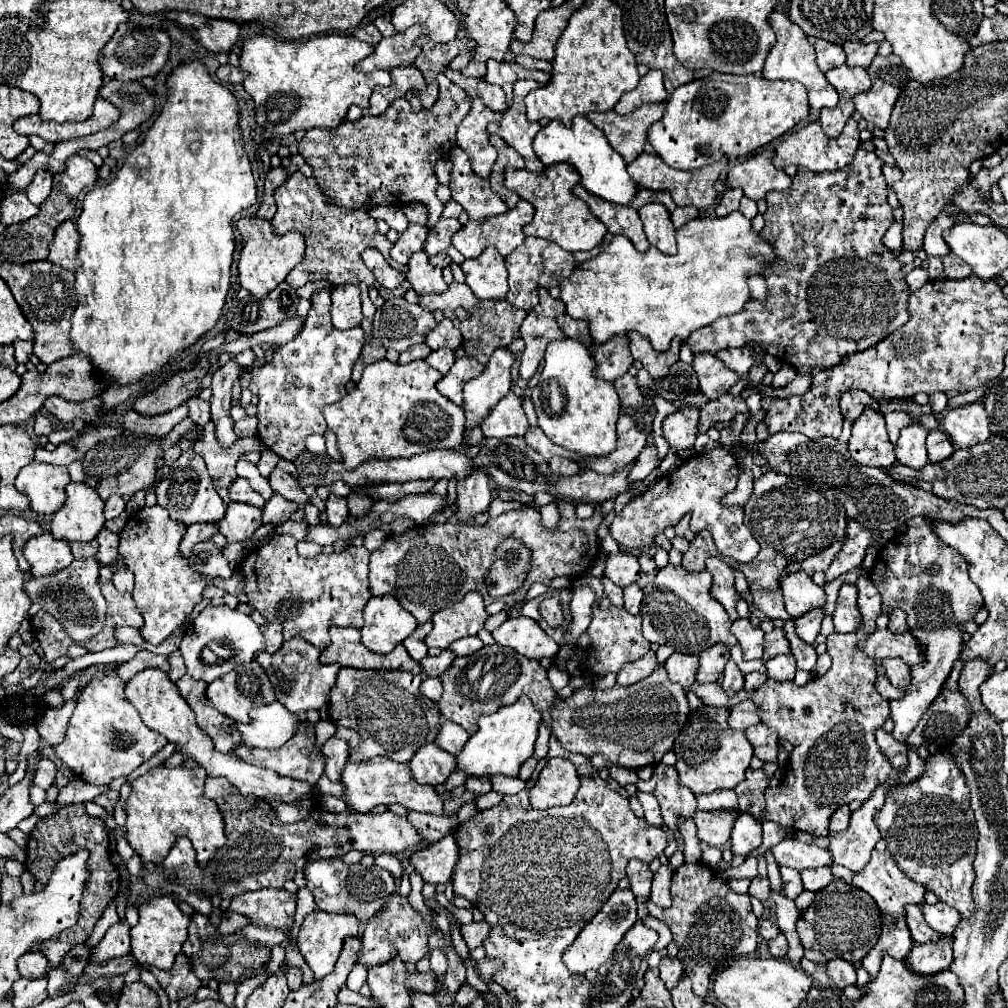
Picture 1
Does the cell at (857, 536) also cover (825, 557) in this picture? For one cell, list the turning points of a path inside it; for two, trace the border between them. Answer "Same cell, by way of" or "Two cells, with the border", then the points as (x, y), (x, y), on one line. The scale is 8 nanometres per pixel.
Two cells, with the border (825, 571), (828, 570), (834, 558), (842, 551), (846, 543), (845, 537)

